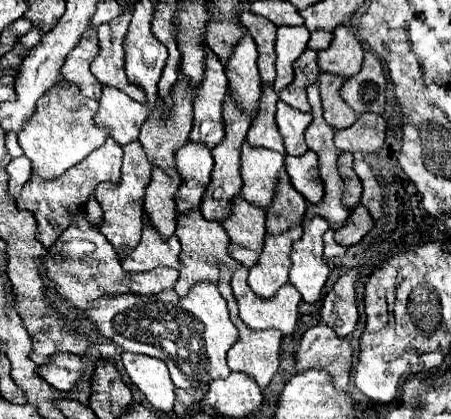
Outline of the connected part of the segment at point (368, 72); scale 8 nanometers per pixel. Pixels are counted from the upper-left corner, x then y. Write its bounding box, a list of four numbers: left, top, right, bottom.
[341,51,387,113]

